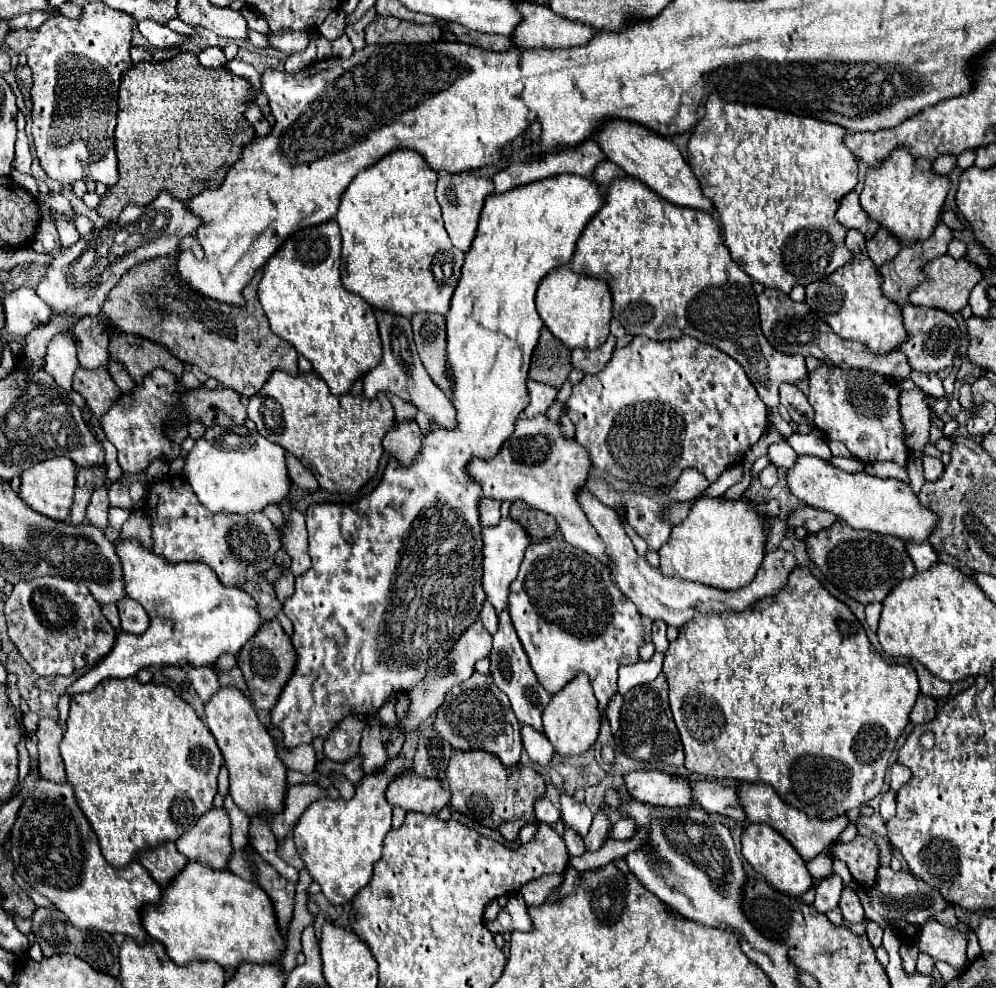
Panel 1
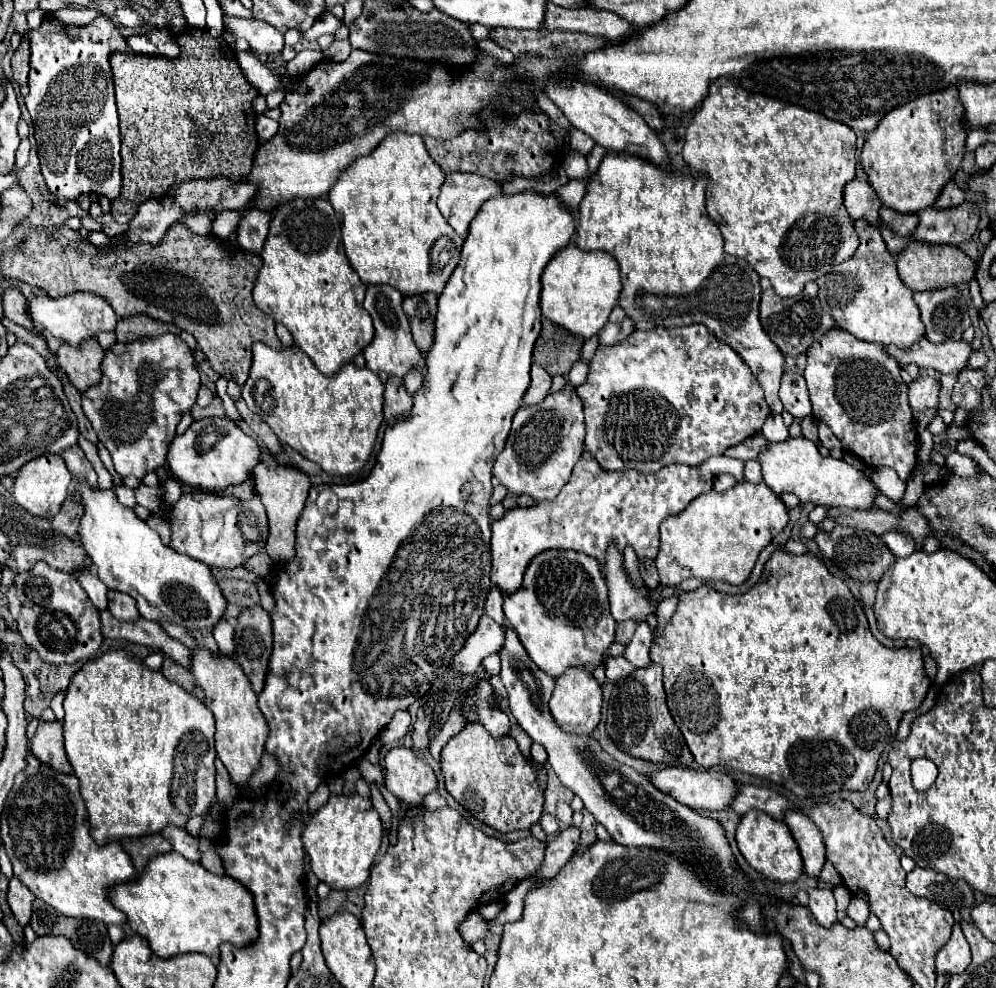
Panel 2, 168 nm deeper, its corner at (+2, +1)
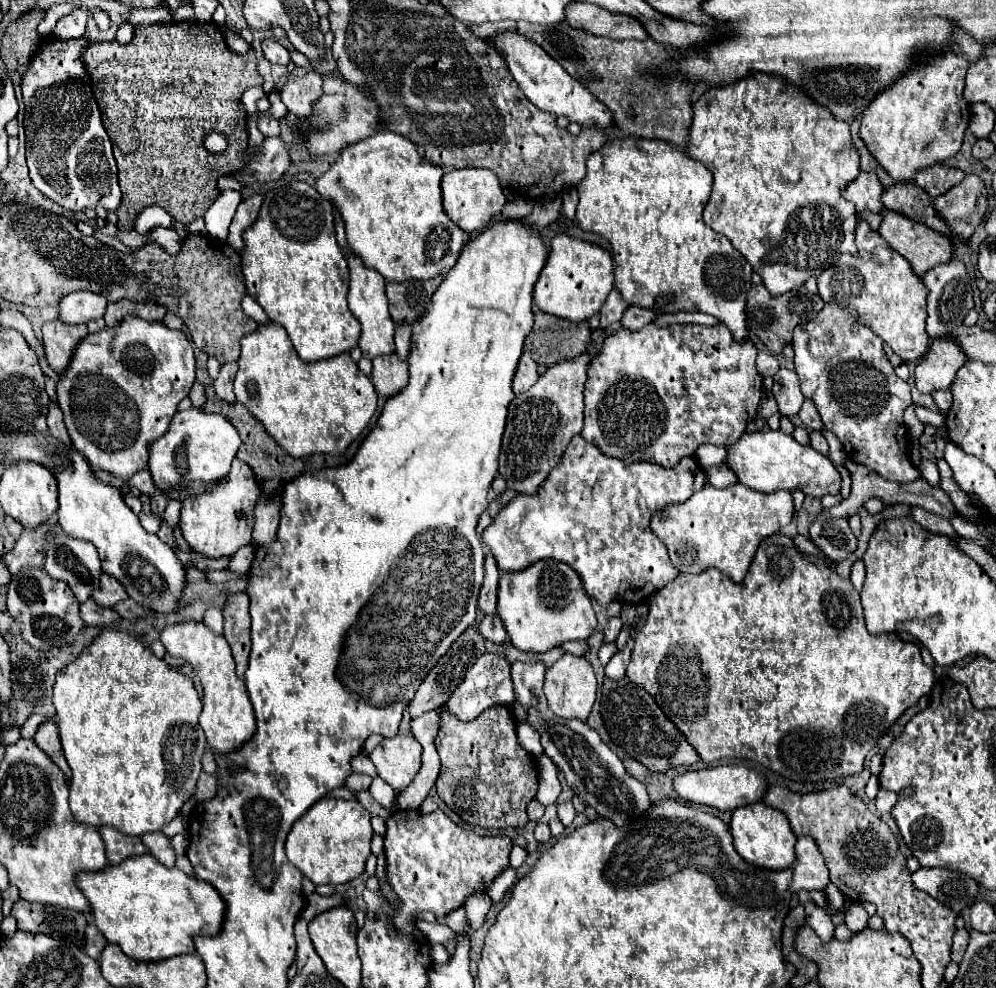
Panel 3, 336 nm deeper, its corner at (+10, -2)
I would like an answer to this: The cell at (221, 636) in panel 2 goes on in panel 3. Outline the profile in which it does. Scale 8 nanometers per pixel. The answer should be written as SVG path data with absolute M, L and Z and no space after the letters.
M211 608L205 612L205 618L203 618L203 624L213 630L215 634L223 634L223 616L221 616L221 610L219 608Z

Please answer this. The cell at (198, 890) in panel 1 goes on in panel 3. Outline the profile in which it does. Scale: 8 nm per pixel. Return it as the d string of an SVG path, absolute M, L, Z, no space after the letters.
M151 854L129 858L119 866L107 866L101 872L77 874L77 886L91 902L95 926L103 932L107 942L119 944L121 950L133 960L165 960L179 954L193 954L195 936L217 936L225 922L225 902L209 882L197 880L179 868L165 868Z

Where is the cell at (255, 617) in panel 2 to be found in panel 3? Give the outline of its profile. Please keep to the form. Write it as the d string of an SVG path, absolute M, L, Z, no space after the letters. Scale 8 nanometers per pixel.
M245 592L231 594L223 606L225 616L225 640L233 650L237 662L237 676L243 680L251 654L251 614L249 614L249 596Z

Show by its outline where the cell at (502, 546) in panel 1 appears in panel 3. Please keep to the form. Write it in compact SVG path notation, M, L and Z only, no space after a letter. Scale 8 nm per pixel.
M581 436L571 440L561 462L563 464L549 474L549 482L545 482L545 488L541 488L537 496L517 494L493 518L493 524L483 530L481 538L495 556L499 570L521 572L537 560L555 558L577 570L587 594L603 604L611 600L631 604L649 600L657 590L661 590L679 574L669 562L665 546L651 534L649 520L653 512L659 512L669 504L685 502L697 490L701 490L705 486L705 472L693 458L685 458L673 468L661 468L649 462L637 462L629 466L623 460L605 458L597 446L585 442Z

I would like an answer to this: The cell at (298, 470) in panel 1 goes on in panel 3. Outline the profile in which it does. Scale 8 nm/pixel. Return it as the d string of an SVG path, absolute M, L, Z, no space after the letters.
M237 362L231 364L223 364L221 372L217 376L217 380L213 382L217 396L227 402L227 404L235 404L235 392L233 392L233 380L235 380L235 372L237 372Z

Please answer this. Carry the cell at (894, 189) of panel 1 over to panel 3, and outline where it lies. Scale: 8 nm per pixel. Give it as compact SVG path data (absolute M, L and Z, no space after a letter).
M957 52L941 56L929 68L913 72L913 76L901 76L897 88L877 96L865 110L859 136L869 154L895 182L911 182L917 172L941 164L959 152L971 116L969 104L963 100L967 68L969 62Z

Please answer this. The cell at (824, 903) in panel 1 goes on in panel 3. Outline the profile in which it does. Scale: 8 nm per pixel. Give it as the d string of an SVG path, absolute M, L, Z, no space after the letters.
M807 902L805 904L805 922L815 930L815 934L823 940L829 942L833 938L833 922L827 910L823 910L821 906L817 906L815 902Z

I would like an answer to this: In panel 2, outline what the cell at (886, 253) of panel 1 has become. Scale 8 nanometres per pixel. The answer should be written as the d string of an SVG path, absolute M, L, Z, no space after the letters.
M885 205L879 209L879 217L881 217L881 223L887 223L901 237L909 237L913 233L913 229L917 229L917 221L919 221L919 215L915 215L915 213L913 215L897 213L893 209L887 209Z

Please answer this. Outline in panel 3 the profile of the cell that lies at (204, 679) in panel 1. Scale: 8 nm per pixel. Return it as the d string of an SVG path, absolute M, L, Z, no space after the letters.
M89 598L85 604L81 604L81 618L85 620L87 626L97 626L97 628L105 628L111 626L115 622L121 622L121 616L111 610L111 608L101 608L93 602L93 598Z

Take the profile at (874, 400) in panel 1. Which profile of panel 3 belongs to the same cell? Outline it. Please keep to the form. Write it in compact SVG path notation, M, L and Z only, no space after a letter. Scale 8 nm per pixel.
M831 304L815 320L795 328L793 362L801 380L801 392L813 400L825 428L841 440L853 462L891 482L913 482L919 478L919 472L909 462L907 436L901 436L905 434L903 412L911 406L909 386L893 372L883 342L865 326L851 324L855 324L855 312Z

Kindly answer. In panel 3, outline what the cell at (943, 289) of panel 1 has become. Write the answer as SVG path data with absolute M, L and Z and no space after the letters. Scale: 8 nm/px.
M897 212L885 214L885 218L879 226L879 234L895 252L899 252L911 264L915 276L923 276L931 268L935 268L939 264L947 264L953 258L953 244L947 236L943 236L931 228L925 228L923 224L913 224L911 220L905 220L905 216L897 216Z

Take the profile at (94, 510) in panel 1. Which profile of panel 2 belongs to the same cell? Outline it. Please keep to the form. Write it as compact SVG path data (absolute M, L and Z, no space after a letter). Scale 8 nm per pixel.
M73 445L69 449L65 449L65 453L61 455L67 463L67 469L73 473L75 479L85 479L91 487L97 485L97 473L93 469L93 465L87 461L83 449L79 445Z

